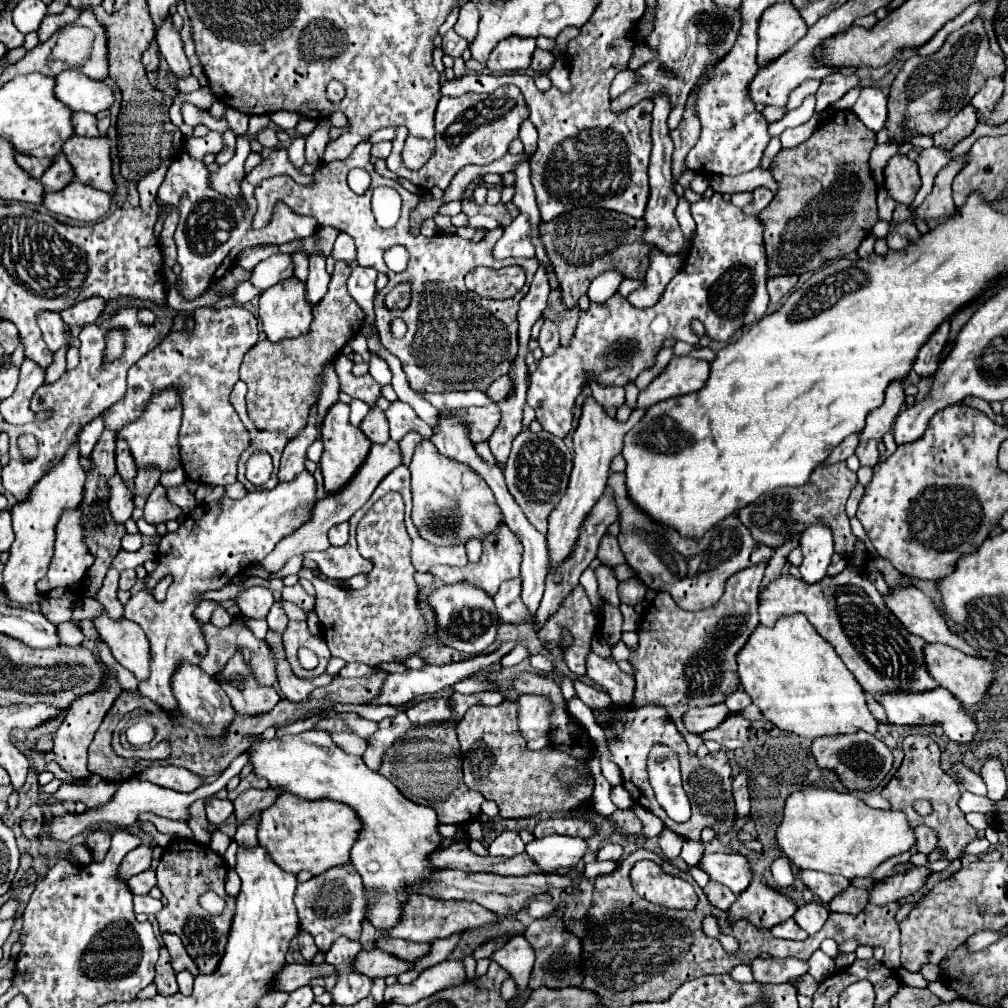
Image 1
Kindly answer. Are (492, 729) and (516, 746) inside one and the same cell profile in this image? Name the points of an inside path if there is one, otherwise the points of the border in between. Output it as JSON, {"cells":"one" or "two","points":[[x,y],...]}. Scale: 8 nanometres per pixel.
{"cells":"one","points":[[505,737]]}

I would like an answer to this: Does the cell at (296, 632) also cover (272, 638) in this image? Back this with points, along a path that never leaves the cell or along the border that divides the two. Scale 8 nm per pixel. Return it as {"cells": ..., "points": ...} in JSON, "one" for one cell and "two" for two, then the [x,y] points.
{"cells":"two","points":[[282,635],[285,655],[290,663],[291,671],[298,678],[311,680],[326,673]]}

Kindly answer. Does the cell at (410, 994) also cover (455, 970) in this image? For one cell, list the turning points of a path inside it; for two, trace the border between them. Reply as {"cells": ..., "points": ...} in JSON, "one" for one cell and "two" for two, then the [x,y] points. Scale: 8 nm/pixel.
{"cells":"one","points":[[432,986]]}

